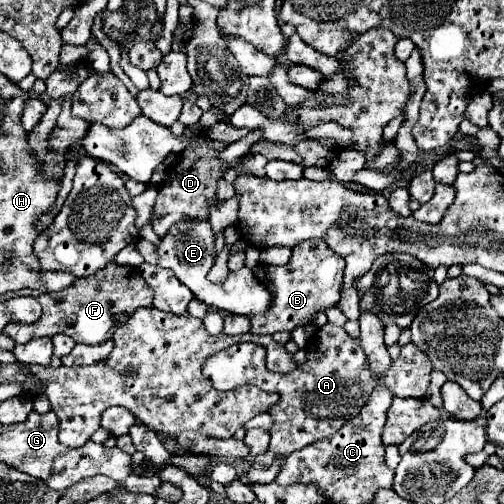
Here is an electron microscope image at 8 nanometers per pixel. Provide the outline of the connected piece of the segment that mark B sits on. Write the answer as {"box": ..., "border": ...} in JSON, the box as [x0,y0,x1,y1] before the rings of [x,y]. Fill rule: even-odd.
{"box":[250,238,344,334],"border":[[[312,238],[300,242],[292,250],[292,258],[284,266],[270,266],[258,262],[252,268],[258,282],[264,286],[270,286],[274,292],[272,306],[268,308],[268,314],[254,314],[250,318],[252,334],[276,334],[282,330],[292,332],[298,326],[304,326],[304,322],[314,322],[318,312],[324,312],[340,300],[340,286],[342,286],[342,272],[344,272],[344,258],[340,258],[324,240]]]}

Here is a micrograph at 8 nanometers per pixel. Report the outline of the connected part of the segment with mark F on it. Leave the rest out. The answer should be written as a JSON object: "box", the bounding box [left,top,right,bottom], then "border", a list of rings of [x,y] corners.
{"box":[6,262,152,344],"border":[[[110,262],[104,270],[88,276],[88,278],[78,278],[72,282],[68,288],[60,292],[38,292],[38,290],[16,290],[6,294],[8,298],[12,296],[34,296],[40,306],[42,306],[42,316],[34,324],[8,324],[6,332],[16,344],[26,344],[32,338],[42,338],[48,336],[52,338],[54,334],[66,334],[74,342],[80,344],[102,344],[112,338],[114,330],[126,324],[126,320],[138,310],[138,308],[150,308],[152,306],[152,288],[144,282],[142,274],[138,268],[132,266],[120,266],[116,262]]]}

